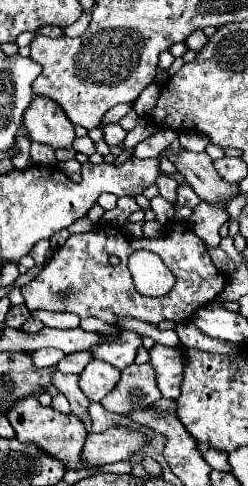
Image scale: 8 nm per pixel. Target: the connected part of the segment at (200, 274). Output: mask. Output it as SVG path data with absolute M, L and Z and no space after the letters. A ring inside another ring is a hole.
M174 222L174 230L168 230L166 236L160 236L160 238L130 238L126 232L122 232L120 228L116 226L96 226L92 232L86 232L86 234L72 234L64 246L60 246L58 250L54 250L54 254L46 260L42 272L26 286L22 286L22 294L24 294L24 304L28 306L28 310L54 310L54 312L74 312L78 314L80 318L88 318L88 316L94 316L94 318L100 318L104 322L110 322L110 325L115 327L115 316L132 316L132 318L138 318L138 320L144 320L144 322L152 322L152 324L160 324L162 320L172 320L172 322L186 322L186 320L192 320L194 312L212 302L226 286L226 278L222 276L222 272L216 270L208 250L206 250L206 244L202 238L198 238L194 232L190 232L190 228L186 224L180 224L180 222ZM136 250L150 250L150 252L156 252L162 262L174 272L176 276L176 284L172 288L172 292L168 296L162 296L162 298L148 298L148 296L142 296L134 282L132 282L132 276L128 272L128 258L130 254L134 254ZM110 254L116 254L120 258L120 264L118 266L110 266L108 262L108 256Z

